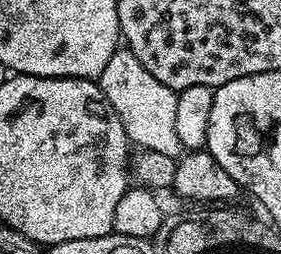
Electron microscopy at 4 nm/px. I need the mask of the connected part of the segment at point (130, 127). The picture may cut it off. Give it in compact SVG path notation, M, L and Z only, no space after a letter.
M117 49L106 64L106 69L102 69L98 82L104 99L110 101L114 113L118 113L122 121L122 129L126 129L129 140L135 146L137 143L137 148L173 157L181 154L175 123L177 92L155 79L132 51Z

